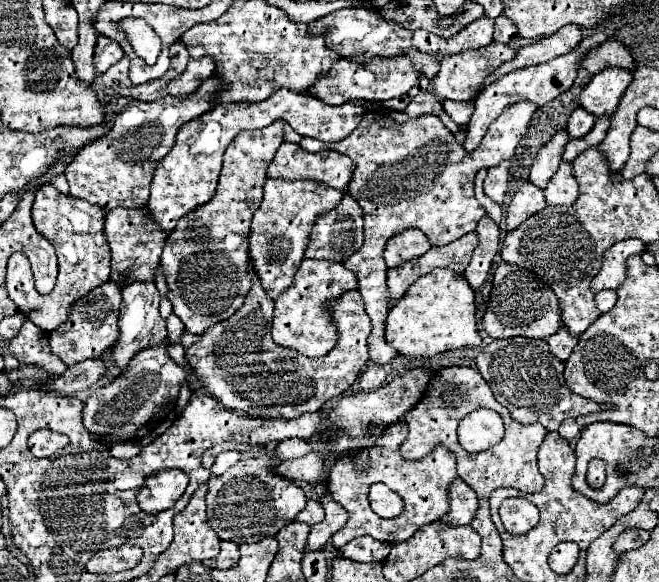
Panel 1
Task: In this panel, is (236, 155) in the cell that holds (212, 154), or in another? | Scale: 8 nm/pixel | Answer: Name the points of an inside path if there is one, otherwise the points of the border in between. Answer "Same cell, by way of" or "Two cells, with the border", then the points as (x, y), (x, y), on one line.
Two cells, with the border (215, 194), (222, 170), (224, 153), (228, 149), (229, 144), (232, 143), (233, 138), (239, 132), (245, 130), (265, 128)

